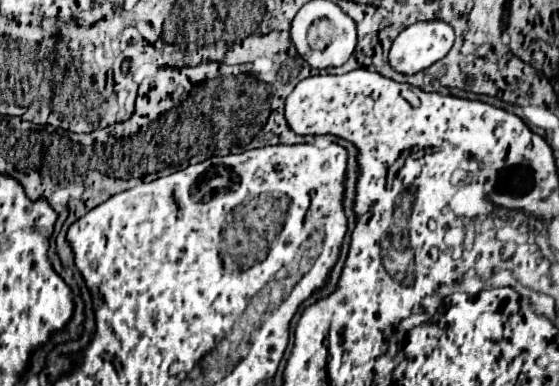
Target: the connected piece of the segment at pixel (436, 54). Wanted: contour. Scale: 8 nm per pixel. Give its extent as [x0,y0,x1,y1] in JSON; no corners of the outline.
[390,21,454,73]

